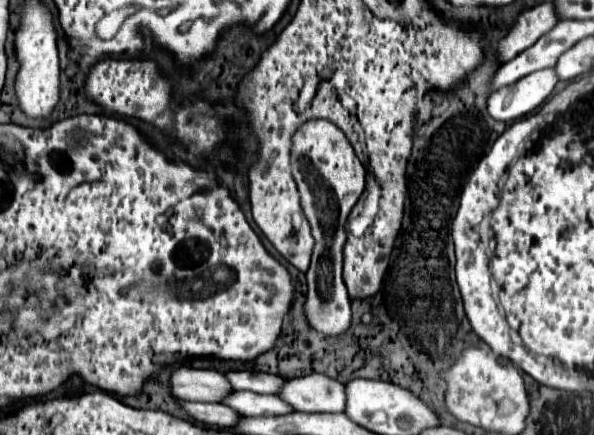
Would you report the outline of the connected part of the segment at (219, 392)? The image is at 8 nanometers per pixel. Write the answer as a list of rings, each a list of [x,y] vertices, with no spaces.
[[[178,368],[170,378],[170,390],[184,402],[222,402],[234,392],[224,372]]]

